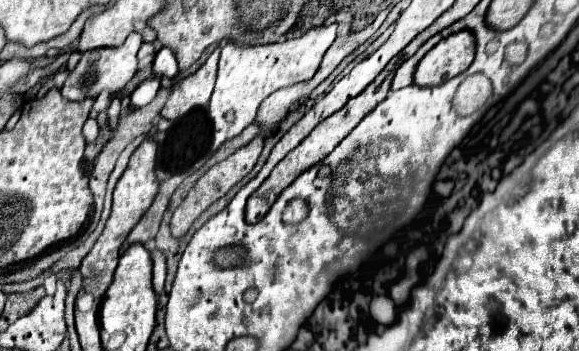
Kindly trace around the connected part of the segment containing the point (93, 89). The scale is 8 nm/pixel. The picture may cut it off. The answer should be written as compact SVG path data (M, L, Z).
M130 33L128 39L118 45L118 47L102 47L102 49L94 49L94 51L86 51L82 53L80 63L76 65L76 69L68 75L64 87L60 89L60 93L64 95L64 99L68 101L82 101L82 99L94 99L98 97L102 91L110 91L110 93L118 93L138 71L138 59L136 53L142 45L142 35L140 33Z

